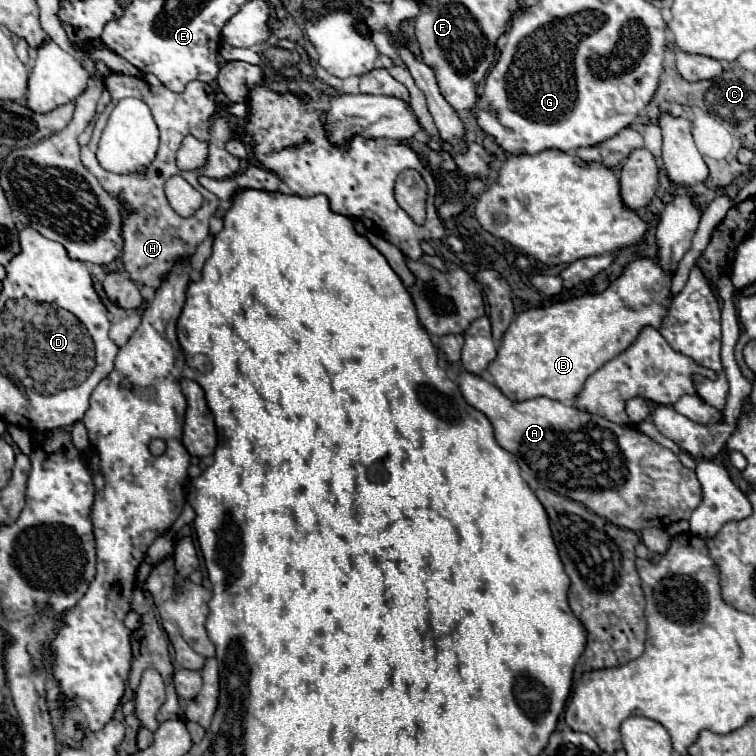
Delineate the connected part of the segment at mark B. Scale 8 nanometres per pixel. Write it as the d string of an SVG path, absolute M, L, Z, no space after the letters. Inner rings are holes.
M639 259L629 263L625 273L599 295L581 295L519 313L503 333L497 357L487 367L493 383L511 401L547 397L573 403L587 377L625 351L643 327L659 329L671 305L669 287L671 275L659 267L657 259Z

